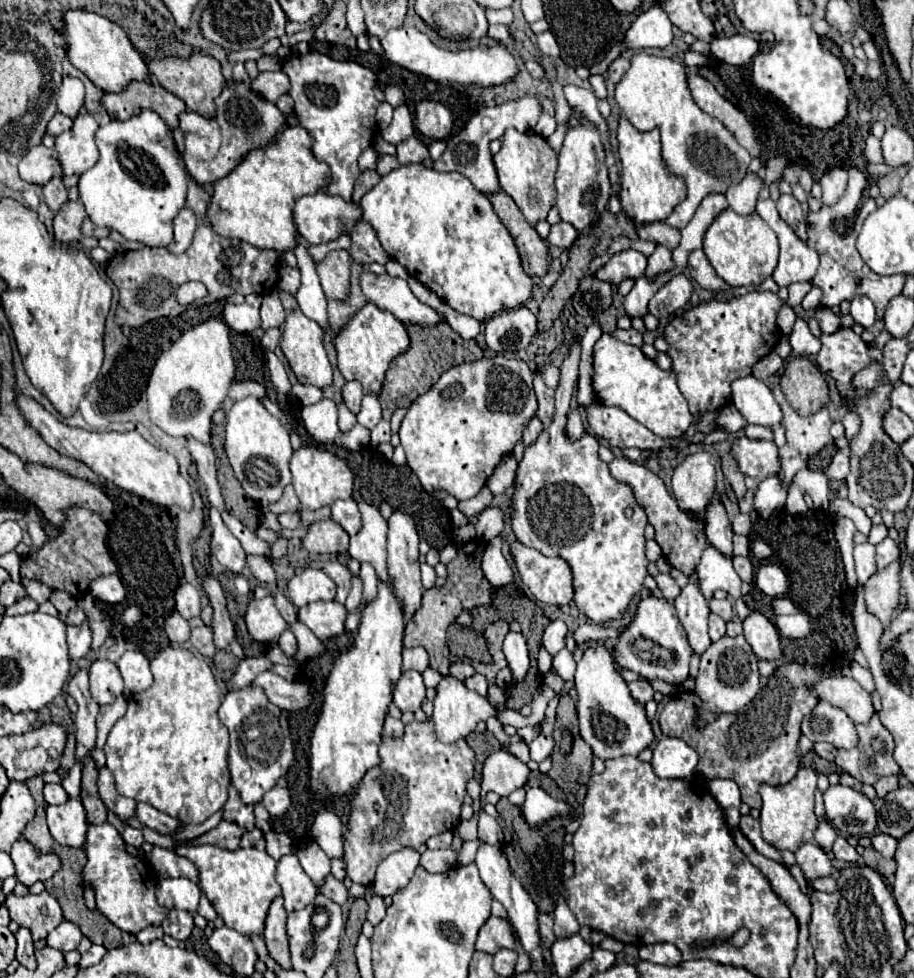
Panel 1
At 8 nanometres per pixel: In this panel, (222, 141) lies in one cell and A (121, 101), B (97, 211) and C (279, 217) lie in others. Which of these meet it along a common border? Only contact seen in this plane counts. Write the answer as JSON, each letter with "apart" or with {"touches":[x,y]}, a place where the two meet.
{"A":{"touches":[178,120]},"B":{"touches":[180,153]},"C":{"touches":[248,153]}}

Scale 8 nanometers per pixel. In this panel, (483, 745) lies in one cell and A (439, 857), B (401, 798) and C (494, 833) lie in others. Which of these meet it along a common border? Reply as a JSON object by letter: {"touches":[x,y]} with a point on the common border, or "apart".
{"A":"apart","B":{"touches":[472,749]},"C":"apart"}

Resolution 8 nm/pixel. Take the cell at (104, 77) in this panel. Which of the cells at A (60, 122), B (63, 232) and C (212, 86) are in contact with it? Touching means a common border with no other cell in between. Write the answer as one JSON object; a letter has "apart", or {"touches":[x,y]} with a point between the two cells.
{"A":"apart","B":"apart","C":{"touches":[149,70]}}

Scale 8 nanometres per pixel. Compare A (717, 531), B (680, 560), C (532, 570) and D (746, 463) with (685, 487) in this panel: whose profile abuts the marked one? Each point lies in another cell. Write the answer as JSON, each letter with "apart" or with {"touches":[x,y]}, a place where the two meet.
{"A":{"touches":[708,504]},"B":{"touches":[682,508]},"C":"apart","D":"apart"}

